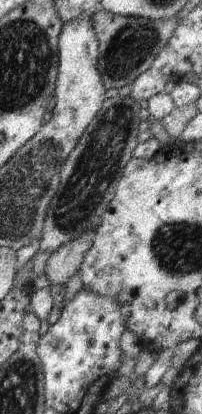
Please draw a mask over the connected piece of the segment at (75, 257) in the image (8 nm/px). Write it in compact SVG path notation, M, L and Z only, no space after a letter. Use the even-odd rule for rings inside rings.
M90 228L82 236L62 244L46 264L45 274L50 284L67 284L79 272L87 251L91 248L97 228Z

